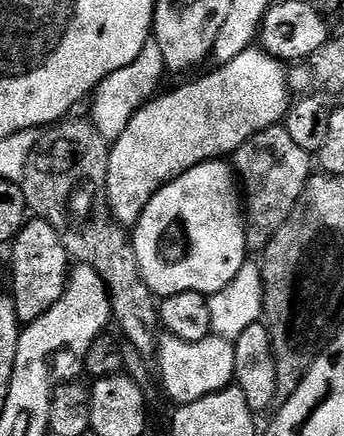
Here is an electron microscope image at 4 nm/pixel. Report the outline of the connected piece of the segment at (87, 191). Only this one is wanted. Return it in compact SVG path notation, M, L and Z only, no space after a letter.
M72 119L50 126L38 138L37 148L31 153L27 169L19 180L25 206L36 218L47 221L47 225L55 229L59 241L63 241L63 249L67 249L69 258L74 264L93 267L95 273L103 277L109 294L109 304L113 310L112 322L116 326L117 323L121 326L121 331L125 334L124 342L135 345L146 357L156 356L159 338L159 299L153 294L147 281L143 281L143 273L139 269L139 261L130 234L114 219L113 210L109 207L107 169L110 140L104 139L92 122L84 123L81 119Z

